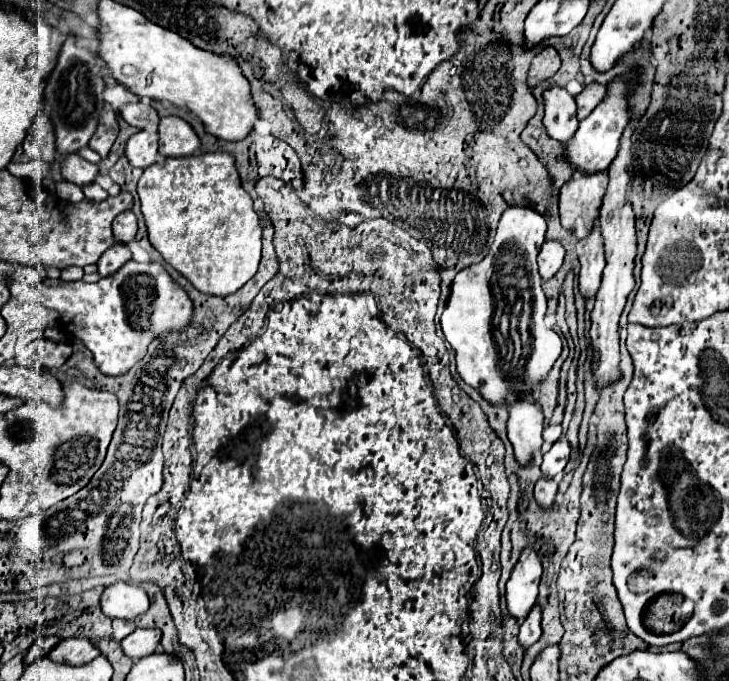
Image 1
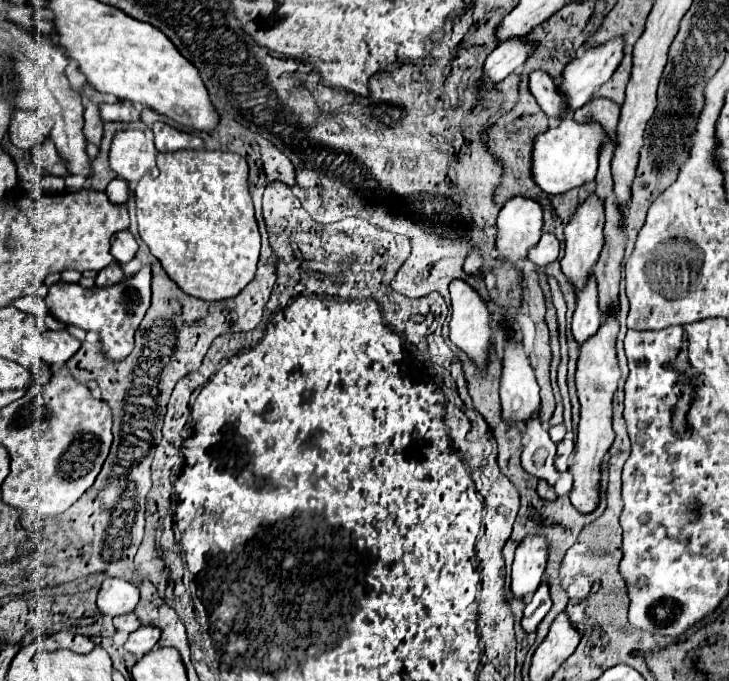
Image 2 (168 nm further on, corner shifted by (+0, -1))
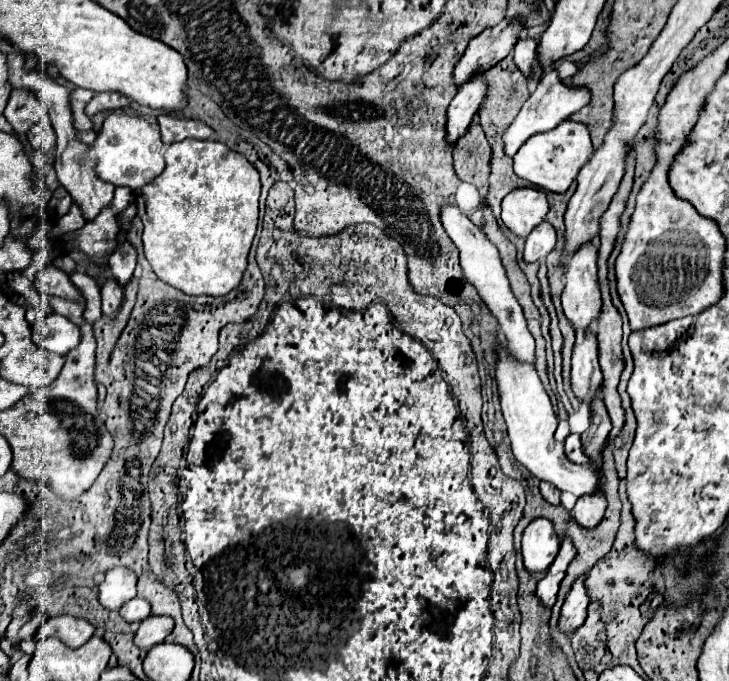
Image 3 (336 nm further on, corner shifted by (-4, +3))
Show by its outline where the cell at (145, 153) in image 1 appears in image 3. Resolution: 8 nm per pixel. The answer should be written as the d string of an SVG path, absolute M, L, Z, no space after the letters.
M112 112L104 120L96 142L90 146L88 158L96 160L96 172L102 180L114 186L128 186L132 190L140 190L144 184L154 180L164 170L162 148L164 144L156 126L136 116Z

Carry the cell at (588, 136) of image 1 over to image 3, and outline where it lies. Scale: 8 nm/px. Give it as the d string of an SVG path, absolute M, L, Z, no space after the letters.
M564 120L550 132L530 136L530 140L520 146L514 154L514 172L536 186L544 186L548 192L566 192L592 154L594 148L588 128L576 120Z

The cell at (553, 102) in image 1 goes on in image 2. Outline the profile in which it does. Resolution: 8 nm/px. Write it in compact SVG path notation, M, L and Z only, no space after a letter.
M544 70L530 72L530 76L528 76L528 90L532 92L532 96L536 98L538 106L550 118L552 124L560 122L568 114L564 98L558 94L554 80Z

